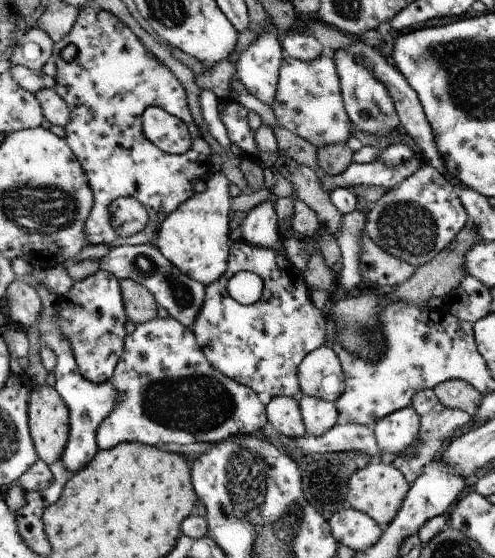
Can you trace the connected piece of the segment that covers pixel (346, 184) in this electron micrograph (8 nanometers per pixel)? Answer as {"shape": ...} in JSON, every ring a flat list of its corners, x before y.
{"shape":[[415,156,409,162,398,167,390,167,379,161,374,163,352,162,342,173,333,177,318,176,318,179,325,189,331,188,331,190,337,187,349,189,360,184,375,184,389,188,389,186,399,184,422,164,423,161,418,160]]}

